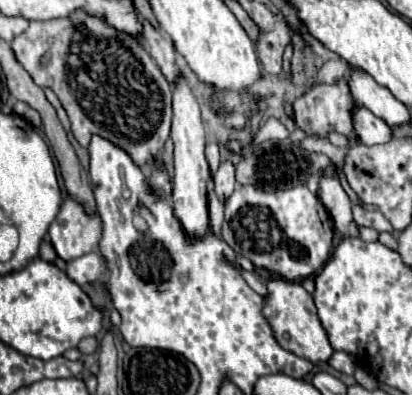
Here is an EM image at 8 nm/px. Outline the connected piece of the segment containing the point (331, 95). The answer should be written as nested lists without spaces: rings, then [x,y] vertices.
[[[339,81],[335,85],[315,85],[305,95],[295,99],[293,103],[293,121],[299,129],[303,129],[309,137],[327,137],[331,131],[343,133],[349,139],[355,139],[353,121],[351,121],[351,107],[353,97],[349,97],[349,87],[345,81]]]

